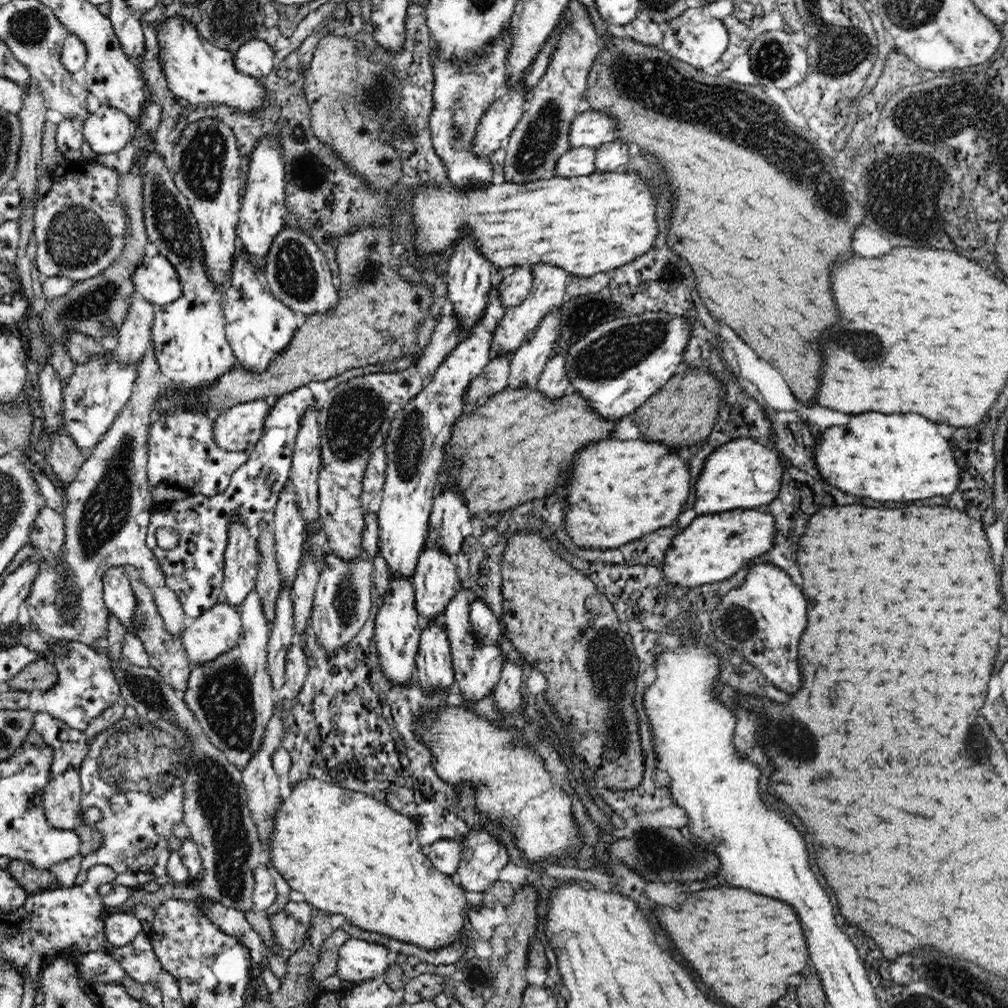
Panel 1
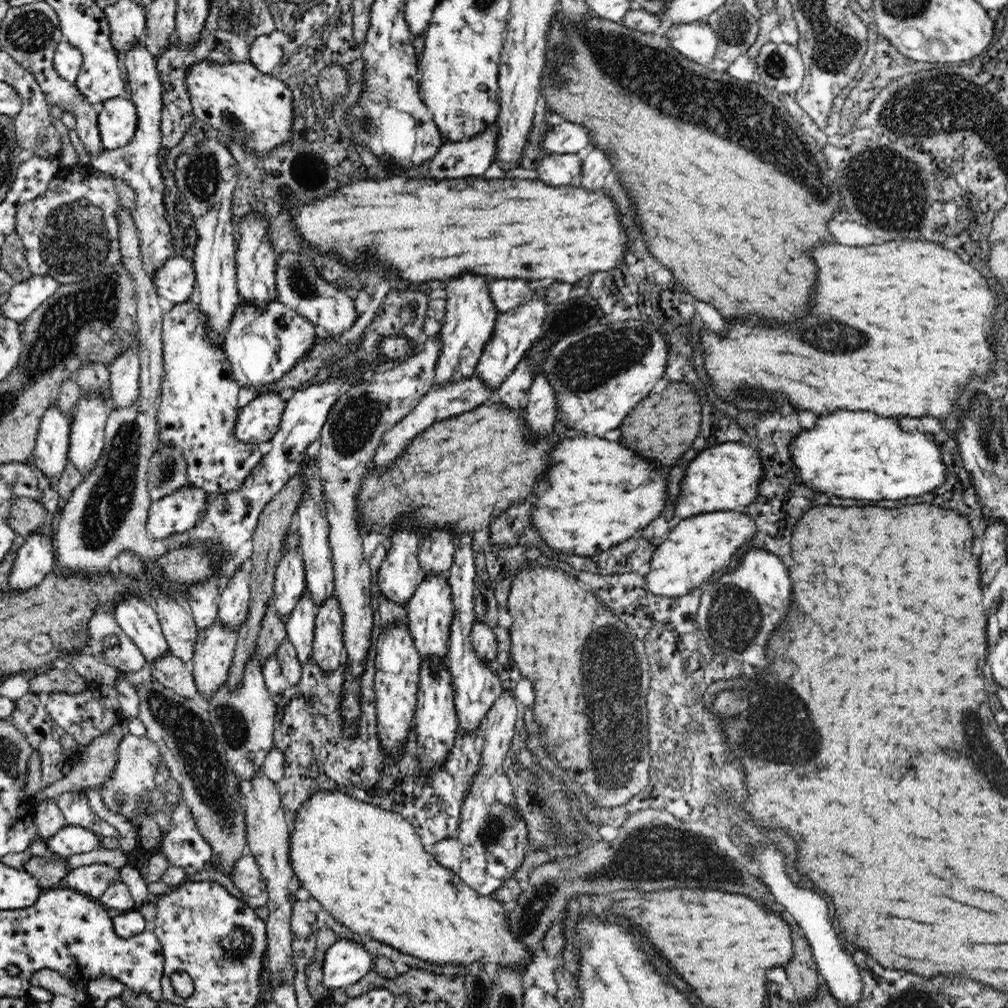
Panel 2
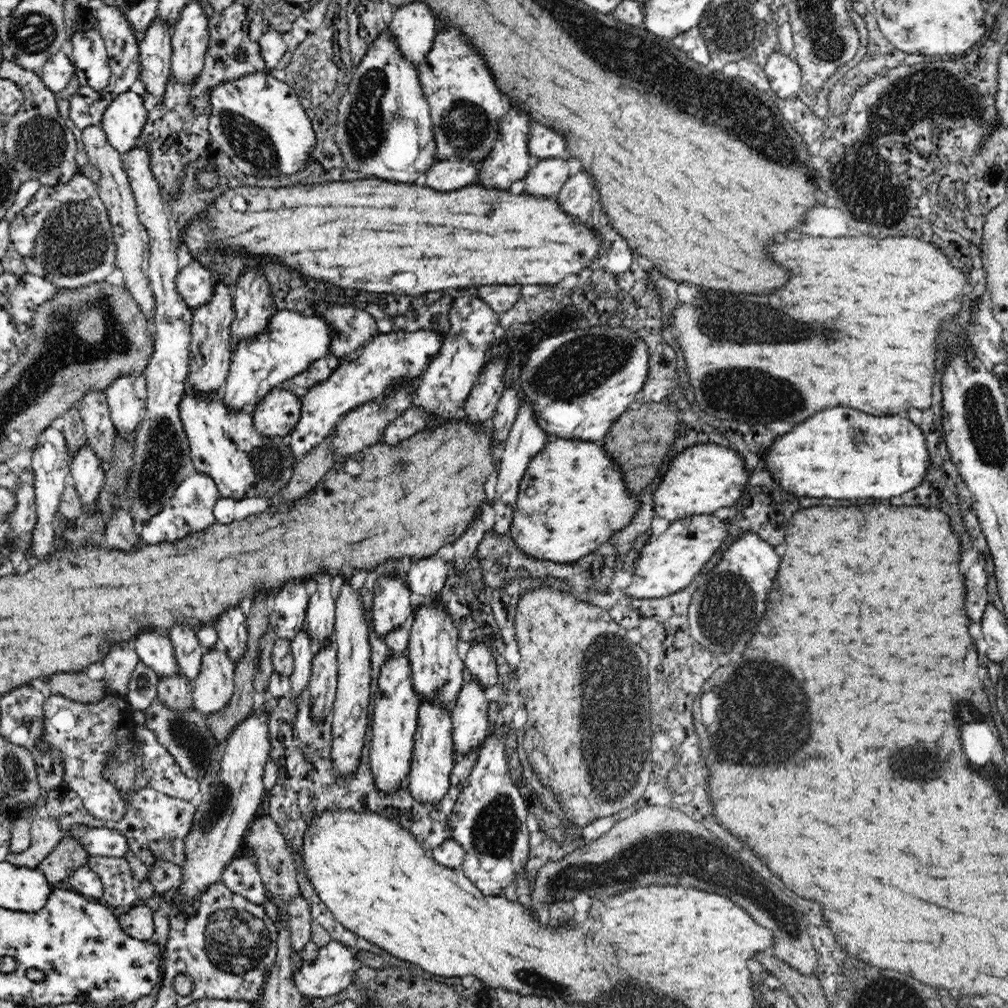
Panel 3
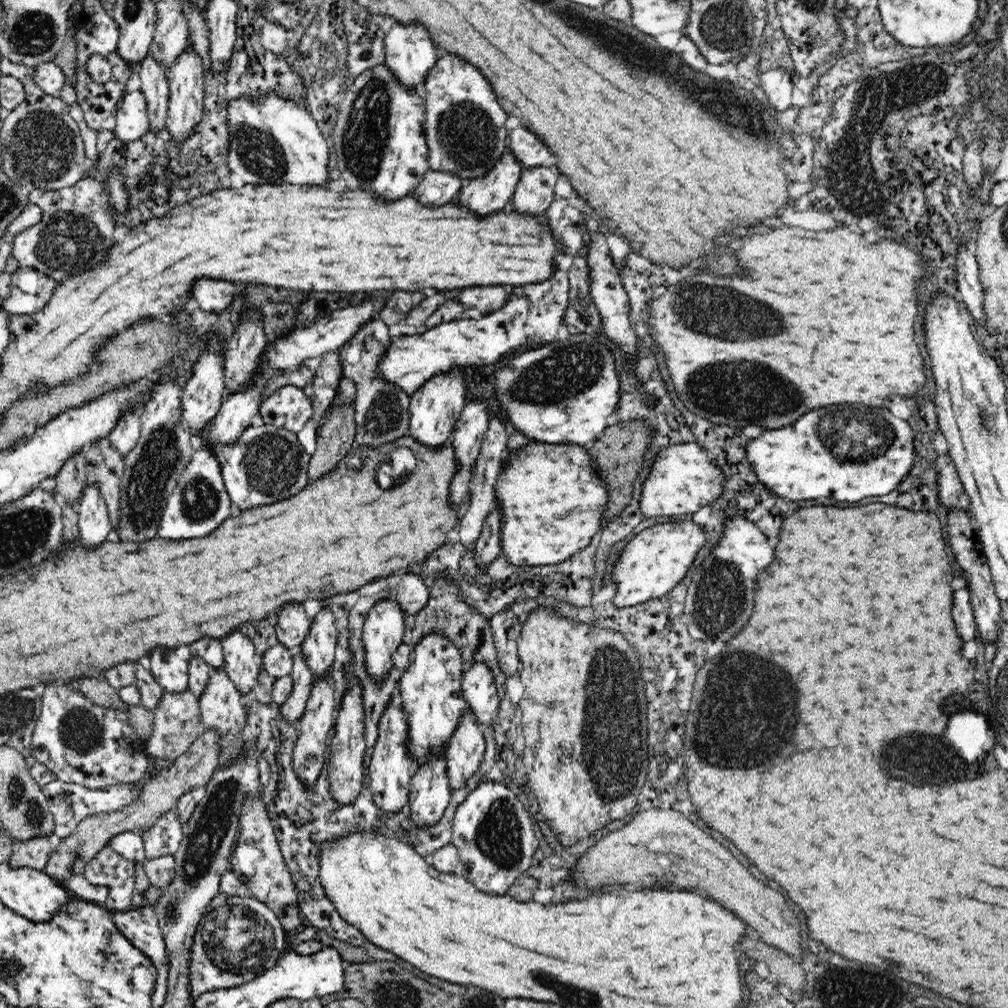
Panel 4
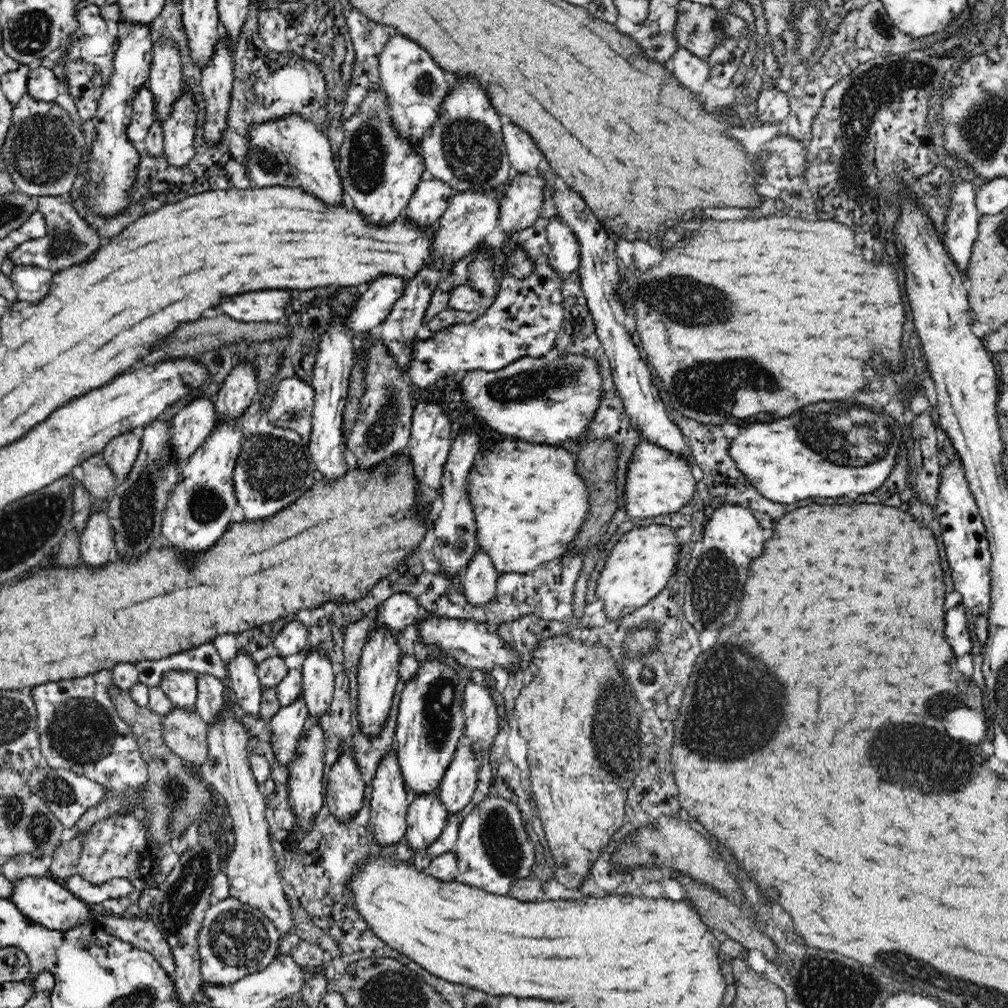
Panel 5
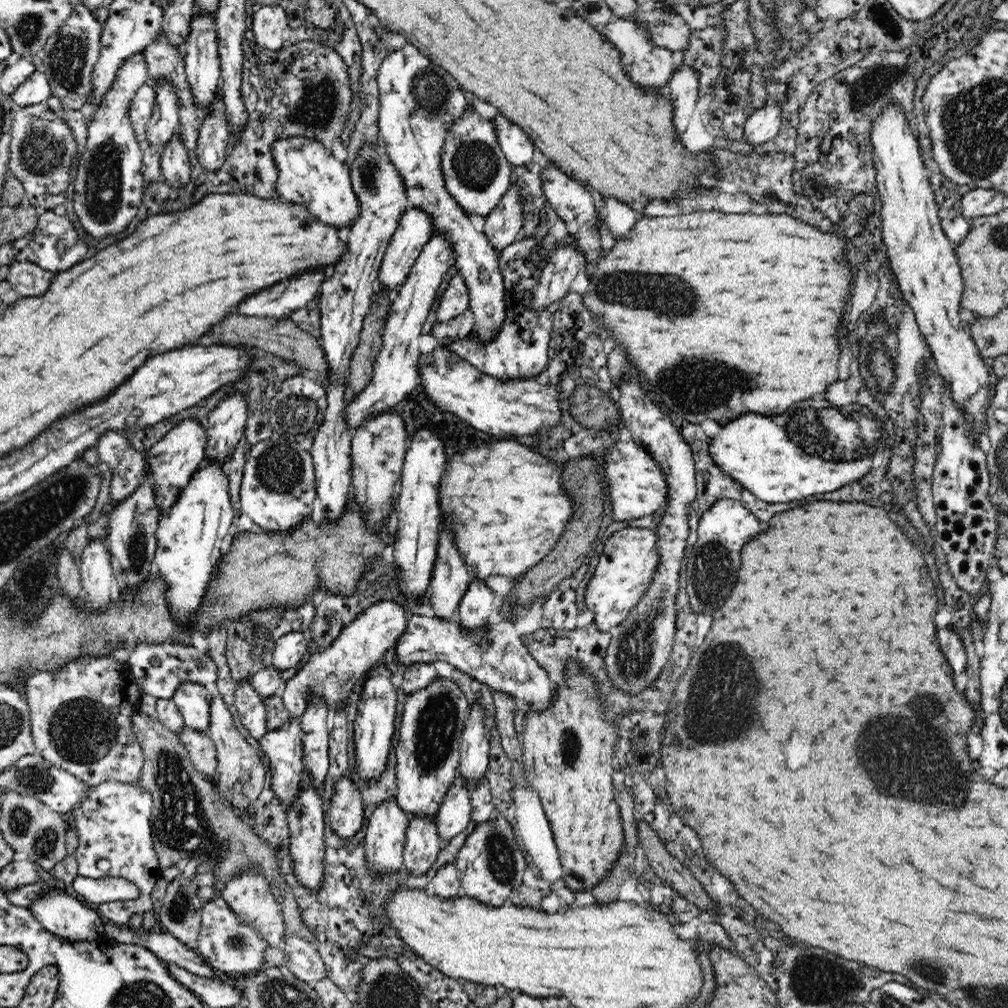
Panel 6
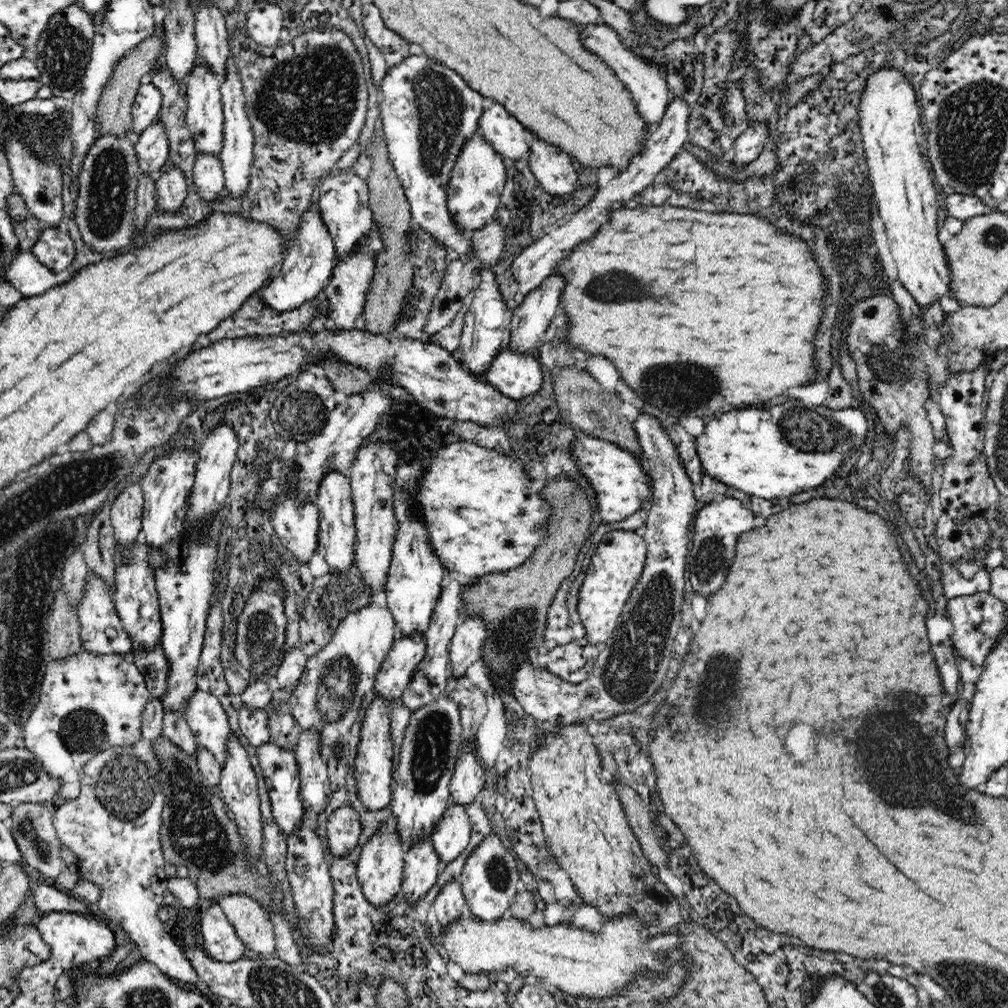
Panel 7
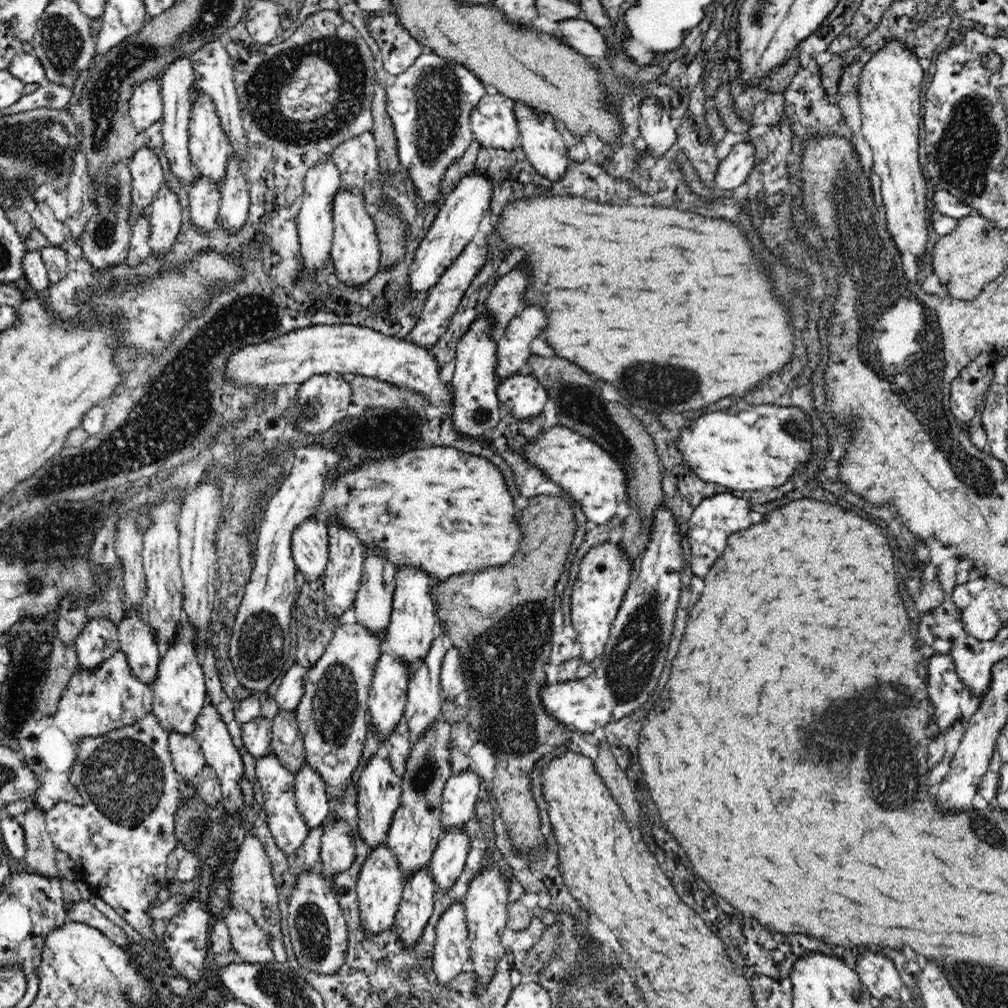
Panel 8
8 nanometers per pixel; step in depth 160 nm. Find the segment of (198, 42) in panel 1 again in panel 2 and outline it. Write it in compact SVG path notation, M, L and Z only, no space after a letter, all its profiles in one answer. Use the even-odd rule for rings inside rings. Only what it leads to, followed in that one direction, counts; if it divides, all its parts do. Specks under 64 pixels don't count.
M198 61L187 68L184 84L187 88L192 109L196 119L204 121L207 125L226 133L231 139L228 144L238 143L254 151L258 157L266 157L278 145L284 144L291 136L292 128L292 92L284 82L269 74L262 74L252 63L227 62L214 63L212 61Z

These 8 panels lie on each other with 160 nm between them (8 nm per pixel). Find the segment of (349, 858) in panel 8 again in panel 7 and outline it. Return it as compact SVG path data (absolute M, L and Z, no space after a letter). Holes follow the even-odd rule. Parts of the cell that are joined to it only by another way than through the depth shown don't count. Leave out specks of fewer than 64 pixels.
M349 805L339 806L327 820L328 845L332 855L344 856L361 835L360 813Z

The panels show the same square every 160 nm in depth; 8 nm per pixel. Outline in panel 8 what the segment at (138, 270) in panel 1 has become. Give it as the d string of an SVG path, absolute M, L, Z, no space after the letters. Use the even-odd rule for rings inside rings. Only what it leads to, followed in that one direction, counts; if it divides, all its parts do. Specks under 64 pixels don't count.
M326 156L322 162L310 166L310 170L306 172L302 206L297 216L303 272L314 272L316 268L324 266L324 262L332 261L333 198L340 190L340 183L341 174L331 156Z

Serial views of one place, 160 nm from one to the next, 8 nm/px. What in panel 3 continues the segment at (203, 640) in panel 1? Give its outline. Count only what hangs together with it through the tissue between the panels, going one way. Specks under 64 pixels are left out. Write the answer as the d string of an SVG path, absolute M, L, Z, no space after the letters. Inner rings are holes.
M221 645L206 649L201 669L193 680L194 708L202 714L217 713L227 707L234 692L235 664Z

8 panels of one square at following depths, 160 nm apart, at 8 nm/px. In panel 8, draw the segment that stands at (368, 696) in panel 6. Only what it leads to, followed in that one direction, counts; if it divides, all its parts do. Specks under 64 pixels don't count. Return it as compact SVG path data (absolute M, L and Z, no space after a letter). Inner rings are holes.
M378 753L372 755L361 771L357 782L358 829L356 832L360 834L362 840L366 841L370 851L382 843L386 843L392 817L401 801L401 782L401 777L394 773L386 755Z

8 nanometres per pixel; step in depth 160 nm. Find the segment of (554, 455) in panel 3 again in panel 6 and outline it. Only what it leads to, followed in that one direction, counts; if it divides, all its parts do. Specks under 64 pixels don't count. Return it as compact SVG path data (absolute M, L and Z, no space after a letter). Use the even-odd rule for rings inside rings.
M493 439L494 444L468 448L450 458L440 488L442 527L449 524L456 547L469 568L470 574L486 581L492 574L518 578L536 566L556 546L575 512L572 500L562 488L562 464L546 459L537 450L517 441Z

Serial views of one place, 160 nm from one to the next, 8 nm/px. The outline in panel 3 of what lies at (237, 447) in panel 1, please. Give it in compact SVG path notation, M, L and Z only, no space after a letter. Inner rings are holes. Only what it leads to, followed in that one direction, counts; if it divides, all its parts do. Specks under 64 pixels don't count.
M272 389L251 414L257 431L265 438L290 434L301 413L300 399L291 390Z

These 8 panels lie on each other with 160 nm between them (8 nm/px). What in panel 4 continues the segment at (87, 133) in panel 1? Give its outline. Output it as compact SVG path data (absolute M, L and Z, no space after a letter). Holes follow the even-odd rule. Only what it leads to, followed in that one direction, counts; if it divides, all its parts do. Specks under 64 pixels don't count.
M142 91L126 93L117 103L113 116L113 124L110 126L114 136L123 143L132 142L142 138L149 131L149 116L147 115L147 100Z

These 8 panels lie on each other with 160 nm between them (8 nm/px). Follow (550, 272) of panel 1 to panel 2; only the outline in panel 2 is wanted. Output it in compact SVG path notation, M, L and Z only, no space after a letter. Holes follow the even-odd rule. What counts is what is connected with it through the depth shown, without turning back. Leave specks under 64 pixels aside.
M546 284L533 290L531 297L522 306L499 312L490 340L484 345L481 357L475 368L475 374L490 387L498 390L505 378L514 370L514 367L523 359L532 342L542 334L542 324L548 314L548 303L544 299Z

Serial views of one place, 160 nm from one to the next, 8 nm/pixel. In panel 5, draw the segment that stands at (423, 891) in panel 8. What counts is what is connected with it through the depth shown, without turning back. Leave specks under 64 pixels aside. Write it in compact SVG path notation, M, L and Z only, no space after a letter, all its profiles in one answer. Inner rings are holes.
M438 790L425 795L412 796L408 804L405 842L416 853L430 847L442 834L449 812L438 797Z

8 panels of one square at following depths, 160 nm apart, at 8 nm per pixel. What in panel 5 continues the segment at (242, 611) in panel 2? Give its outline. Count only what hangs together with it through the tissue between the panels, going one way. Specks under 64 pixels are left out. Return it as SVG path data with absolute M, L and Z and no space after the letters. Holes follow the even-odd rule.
M238 651L227 667L231 680L228 692L233 702L238 703L248 715L259 716L263 686L254 659L250 659L244 651Z

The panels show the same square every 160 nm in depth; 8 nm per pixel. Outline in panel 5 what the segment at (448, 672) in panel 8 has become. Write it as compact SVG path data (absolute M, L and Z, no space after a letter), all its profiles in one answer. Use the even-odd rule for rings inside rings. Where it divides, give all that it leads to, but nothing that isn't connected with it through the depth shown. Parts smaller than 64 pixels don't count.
M476 548L463 575L464 595L472 605L481 605L494 598L499 574L484 549Z

